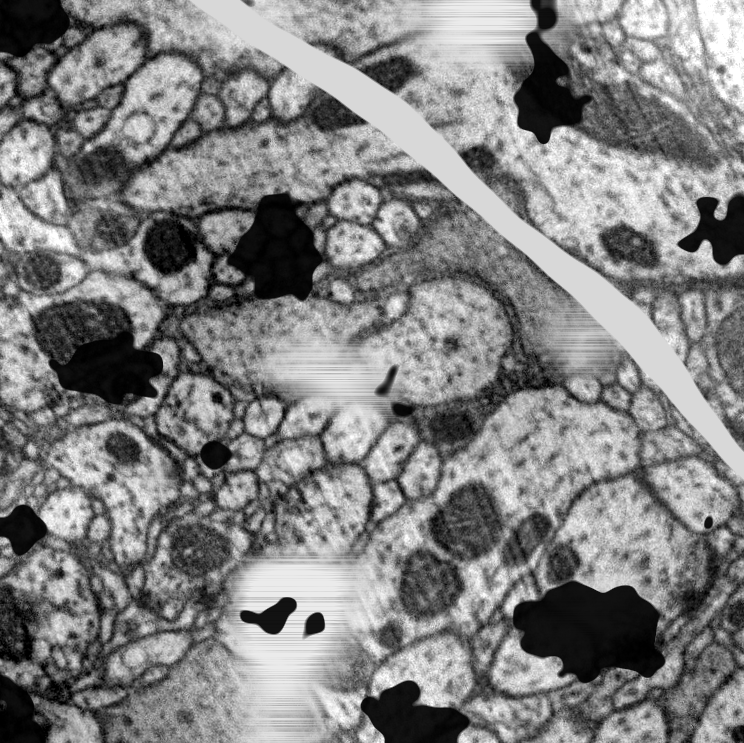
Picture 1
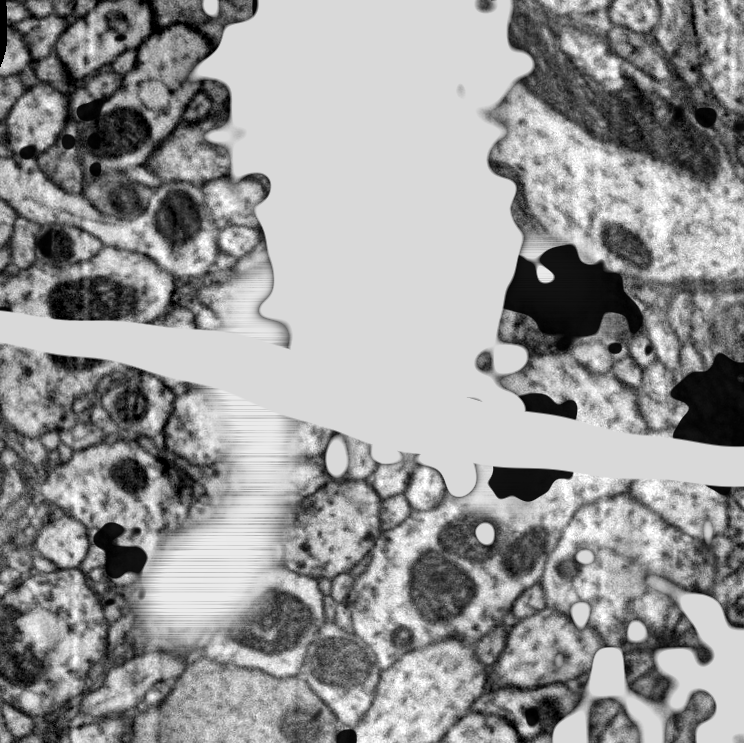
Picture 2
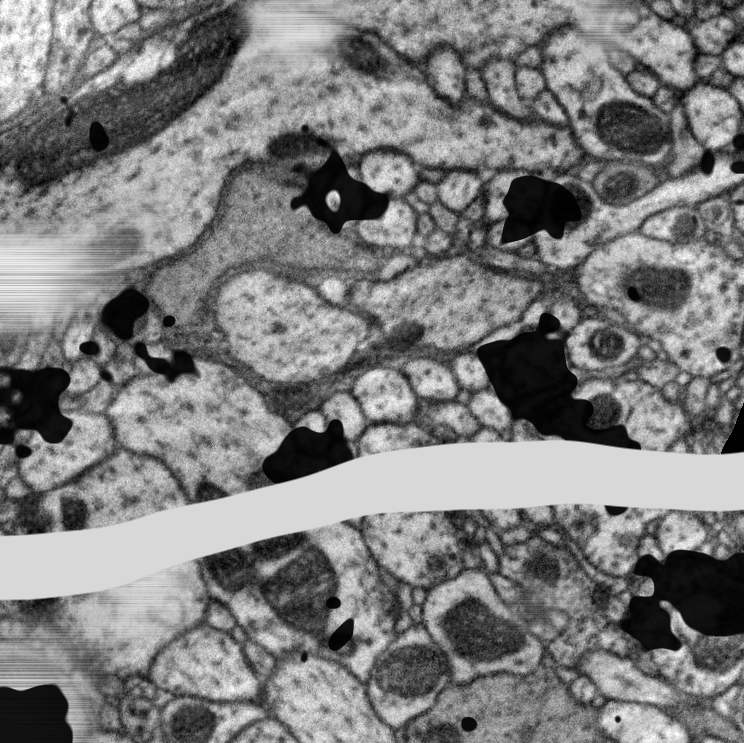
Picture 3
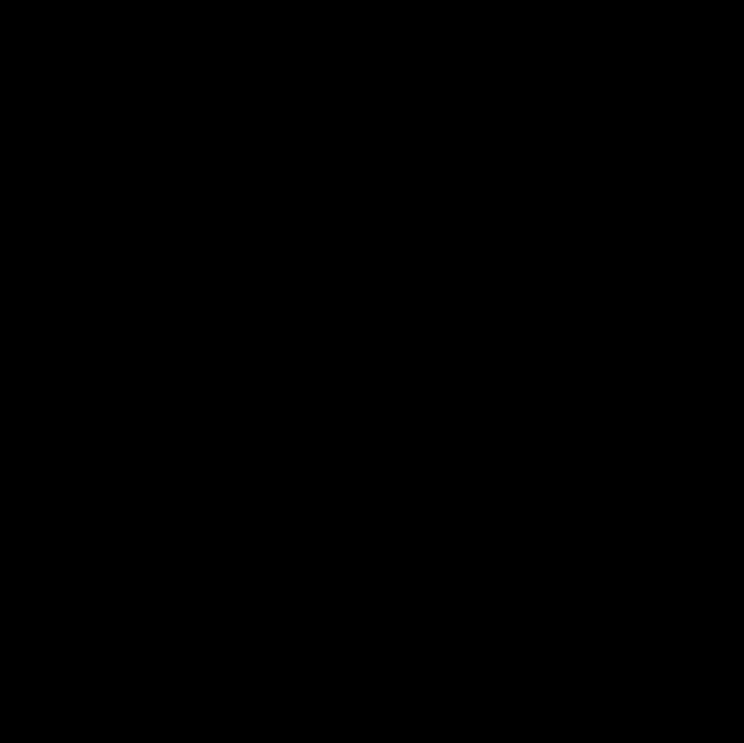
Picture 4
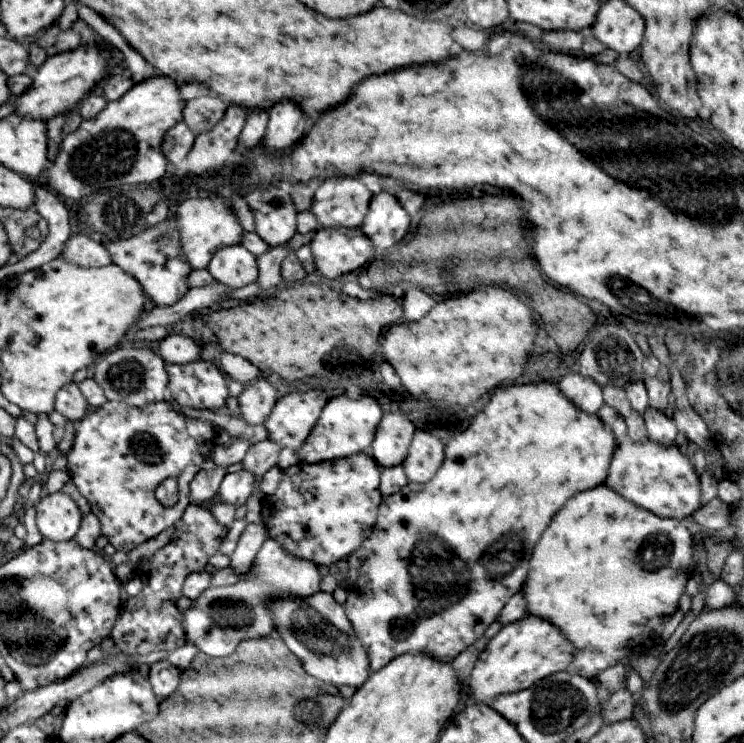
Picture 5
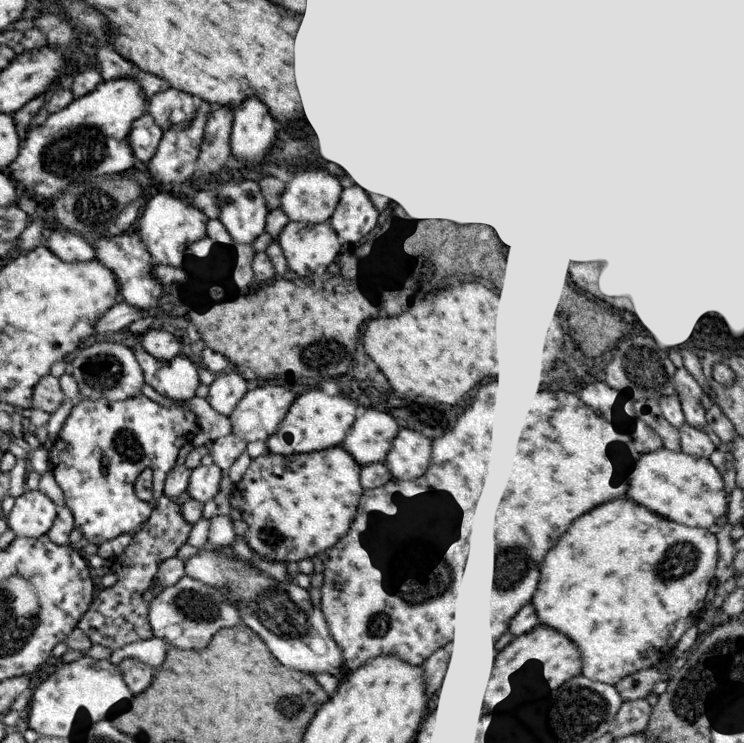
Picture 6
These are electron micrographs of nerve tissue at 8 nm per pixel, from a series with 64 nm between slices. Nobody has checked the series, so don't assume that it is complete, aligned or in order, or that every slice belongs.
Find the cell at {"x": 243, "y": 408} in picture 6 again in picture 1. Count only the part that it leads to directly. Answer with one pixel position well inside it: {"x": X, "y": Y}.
{"x": 307, "y": 417}

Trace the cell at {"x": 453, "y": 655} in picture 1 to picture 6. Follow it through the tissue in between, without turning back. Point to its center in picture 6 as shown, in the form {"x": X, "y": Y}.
{"x": 374, "y": 715}

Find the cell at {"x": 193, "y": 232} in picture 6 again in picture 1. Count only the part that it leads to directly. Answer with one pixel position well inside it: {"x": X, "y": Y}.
{"x": 234, "y": 232}

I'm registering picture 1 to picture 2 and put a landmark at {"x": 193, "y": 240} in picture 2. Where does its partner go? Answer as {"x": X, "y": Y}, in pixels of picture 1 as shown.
{"x": 178, "y": 270}

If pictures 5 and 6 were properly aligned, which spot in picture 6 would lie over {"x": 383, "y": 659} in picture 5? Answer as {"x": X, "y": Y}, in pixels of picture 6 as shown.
{"x": 365, "y": 654}

